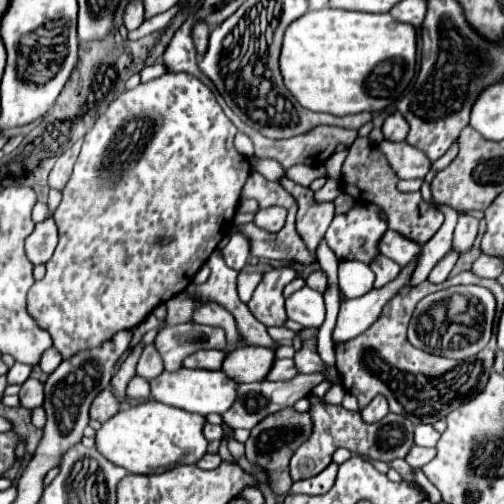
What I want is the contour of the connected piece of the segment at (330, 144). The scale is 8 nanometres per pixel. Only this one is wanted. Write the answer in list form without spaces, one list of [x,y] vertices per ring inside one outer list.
[[[237,124],[237,128],[241,132],[245,132],[253,144],[255,144],[255,154],[261,156],[261,158],[273,158],[277,160],[283,170],[291,168],[293,164],[309,164],[309,166],[323,166],[327,162],[327,158],[335,152],[335,148],[339,144],[345,144],[349,146],[355,138],[357,138],[357,130],[347,130],[347,128],[339,128],[339,126],[317,126],[313,128],[311,132],[307,134],[301,134],[301,136],[295,136],[295,138],[289,138],[289,140],[269,140],[265,136],[261,136],[257,130],[249,128],[247,124]]]

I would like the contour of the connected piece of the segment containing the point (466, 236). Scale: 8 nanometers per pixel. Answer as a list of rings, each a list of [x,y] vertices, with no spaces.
[[[459,212],[459,222],[457,222],[457,228],[455,228],[455,238],[453,238],[453,248],[457,248],[459,252],[465,252],[471,248],[475,236],[477,236],[477,226],[479,222],[465,214],[465,212]]]

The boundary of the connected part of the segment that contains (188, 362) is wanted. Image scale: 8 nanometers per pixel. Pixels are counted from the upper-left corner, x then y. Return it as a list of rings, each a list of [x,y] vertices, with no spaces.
[[[199,350],[197,354],[191,354],[183,360],[185,368],[205,368],[205,370],[219,370],[221,362],[225,358],[225,352],[221,350]]]

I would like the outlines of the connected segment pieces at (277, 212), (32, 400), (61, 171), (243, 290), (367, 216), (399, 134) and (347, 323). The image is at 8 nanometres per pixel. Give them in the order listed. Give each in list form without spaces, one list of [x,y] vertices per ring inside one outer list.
[[[277,206],[277,208],[265,208],[265,210],[259,210],[257,214],[255,214],[255,224],[257,226],[261,226],[263,230],[269,230],[269,232],[277,232],[277,230],[281,230],[283,228],[283,224],[285,224],[285,216],[287,216],[287,210],[285,208],[281,208],[281,206]]]
[[[29,378],[23,386],[21,386],[21,392],[19,392],[19,398],[21,398],[21,406],[23,408],[39,408],[43,404],[43,384],[35,378]]]
[[[81,140],[75,142],[63,156],[59,156],[59,160],[55,162],[51,174],[49,174],[49,186],[51,188],[57,188],[57,190],[63,190],[67,180],[71,178],[71,172],[73,172],[73,164],[79,156],[79,150],[81,150]]]
[[[239,272],[237,276],[237,292],[239,292],[239,298],[241,302],[249,302],[257,284],[261,282],[263,278],[263,272]]]
[[[357,202],[347,214],[333,218],[325,240],[339,260],[369,264],[379,254],[379,240],[385,230],[387,224],[379,220],[377,206]]]
[[[393,112],[391,116],[387,116],[387,120],[383,124],[383,134],[385,134],[385,140],[401,142],[409,134],[409,124],[399,112]]]
[[[415,260],[409,262],[401,270],[401,274],[393,282],[389,282],[389,286],[383,286],[379,290],[373,288],[371,292],[367,292],[361,298],[343,300],[339,318],[337,318],[337,326],[333,330],[333,342],[343,344],[343,342],[355,338],[357,334],[365,332],[377,320],[381,306],[385,306],[385,302],[389,302],[389,296],[395,294],[401,286],[405,286],[405,282],[409,282],[413,270],[415,270]]]

